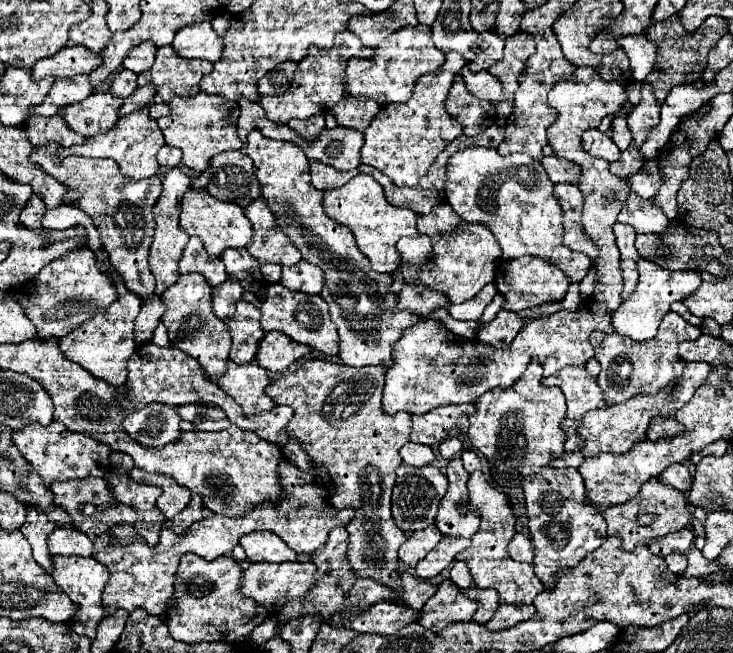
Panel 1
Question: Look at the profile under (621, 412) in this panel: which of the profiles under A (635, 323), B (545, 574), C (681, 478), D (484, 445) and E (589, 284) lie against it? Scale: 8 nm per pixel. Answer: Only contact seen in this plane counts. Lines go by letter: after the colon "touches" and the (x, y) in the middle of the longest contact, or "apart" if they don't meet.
A: apart
B: touches (562, 467)
C: apart
D: touches (555, 458)
E: apart

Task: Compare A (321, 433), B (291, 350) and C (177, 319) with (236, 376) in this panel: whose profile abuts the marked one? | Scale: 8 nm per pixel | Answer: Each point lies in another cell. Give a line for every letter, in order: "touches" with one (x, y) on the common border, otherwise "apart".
A: touches (269, 395)
B: touches (261, 366)
C: touches (218, 373)

